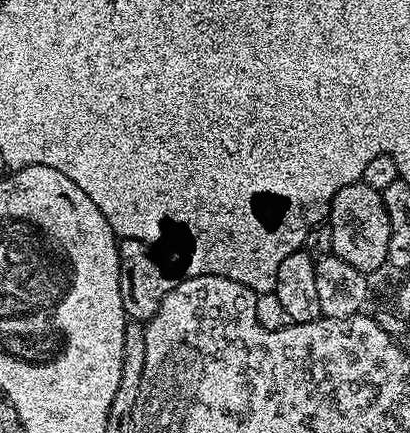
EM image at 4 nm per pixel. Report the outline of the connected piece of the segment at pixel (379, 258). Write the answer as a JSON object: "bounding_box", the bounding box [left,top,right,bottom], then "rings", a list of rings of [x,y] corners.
{"bounding_box":[327,180,391,275],"rings":[[[361,180],[343,187],[331,203],[327,220],[331,227],[335,256],[351,263],[351,267],[366,275],[373,275],[376,269],[386,268],[391,219],[387,219],[387,207],[383,207],[380,189],[367,187]]]}

